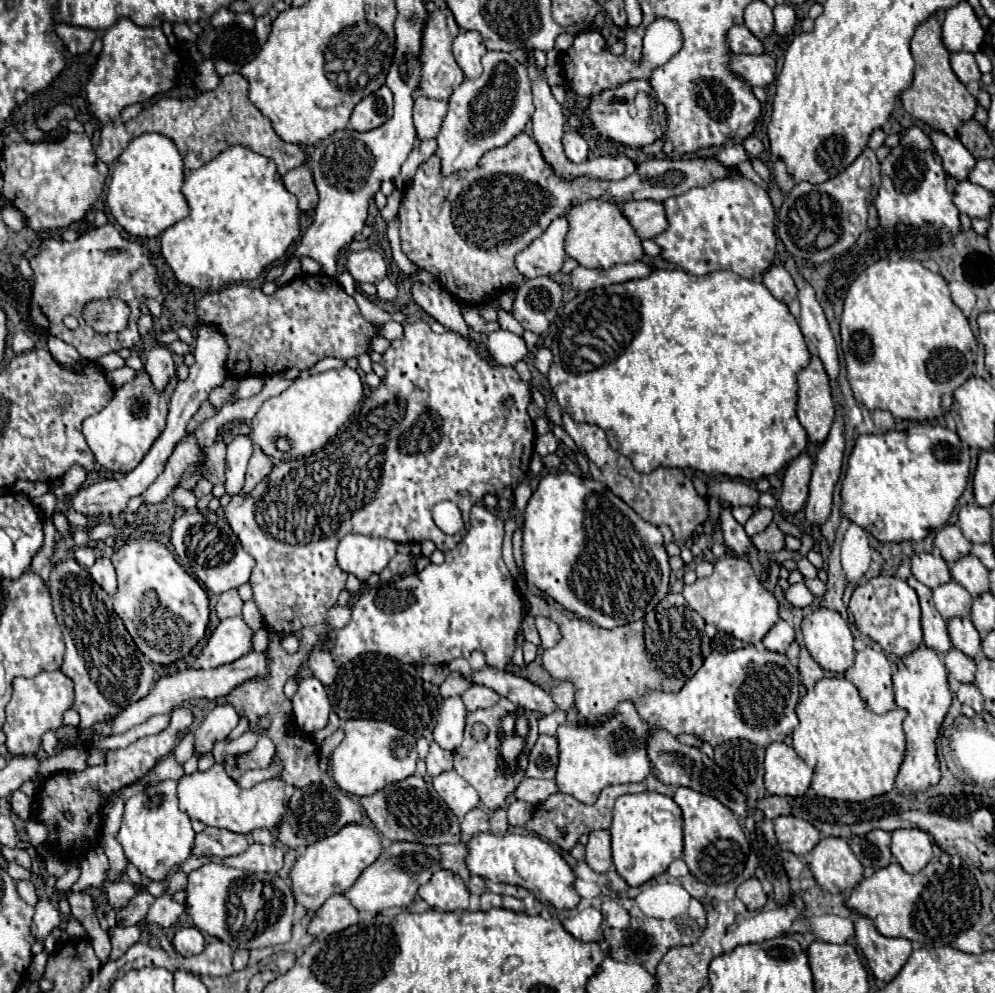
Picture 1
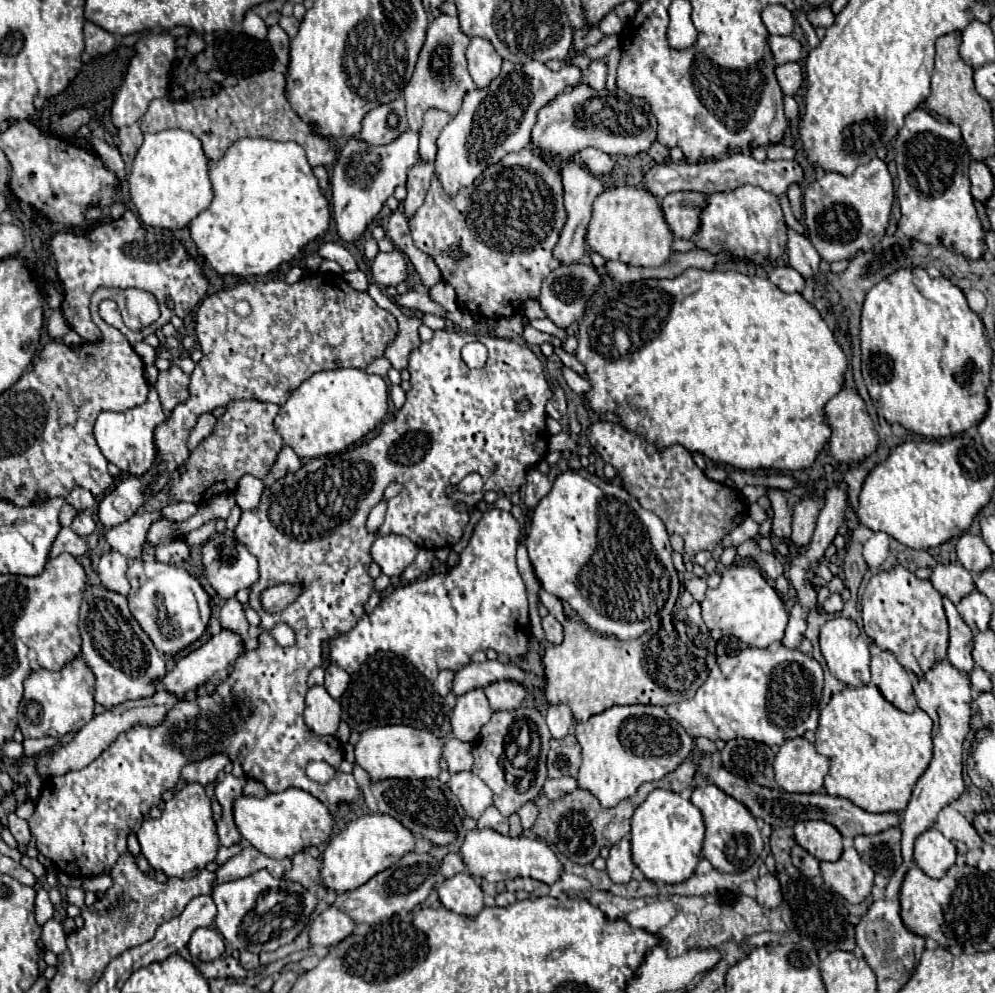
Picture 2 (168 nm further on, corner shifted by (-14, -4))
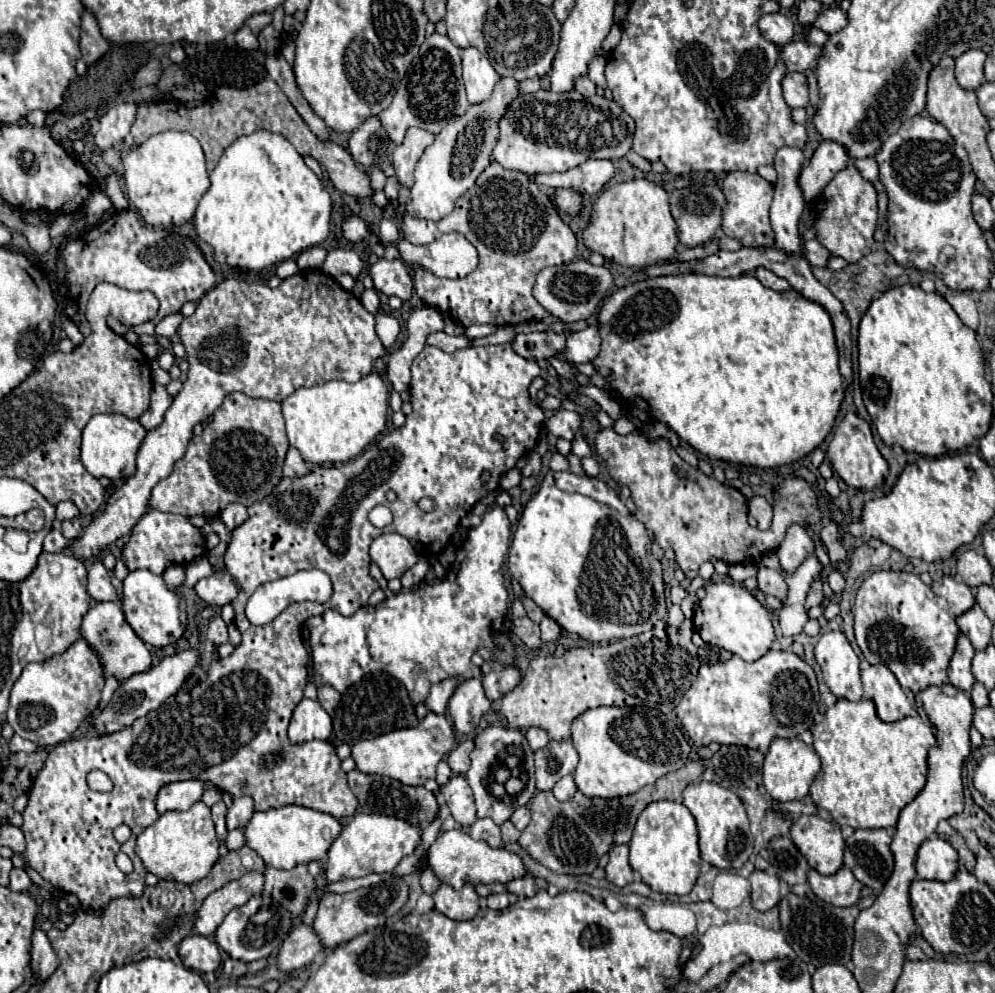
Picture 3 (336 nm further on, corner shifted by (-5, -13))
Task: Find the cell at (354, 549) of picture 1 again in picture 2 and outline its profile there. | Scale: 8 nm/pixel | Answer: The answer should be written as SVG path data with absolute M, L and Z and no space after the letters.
M386 534L376 538L370 554L372 554L372 560L380 564L384 574L400 576L406 570L406 566L414 562L418 550L420 548L410 538L398 536L398 534Z

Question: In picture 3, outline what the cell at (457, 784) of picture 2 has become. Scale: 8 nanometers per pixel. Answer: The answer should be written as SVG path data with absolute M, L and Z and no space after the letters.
M453 775L449 779L449 783L445 783L441 787L441 795L453 815L453 819L463 825L469 827L477 821L475 815L475 801L473 801L473 791L467 785L467 781L461 775Z

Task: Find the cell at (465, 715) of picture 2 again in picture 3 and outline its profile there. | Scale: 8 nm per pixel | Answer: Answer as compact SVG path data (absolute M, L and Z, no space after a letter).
M465 679L463 683L459 683L457 691L449 699L447 709L453 719L455 731L461 735L471 735L491 709L491 703L483 693L481 679Z

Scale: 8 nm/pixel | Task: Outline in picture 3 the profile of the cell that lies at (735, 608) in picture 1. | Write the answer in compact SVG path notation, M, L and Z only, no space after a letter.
M717 581L709 583L705 591L705 599L699 601L699 609L693 613L693 625L701 639L709 645L727 649L729 653L735 653L745 661L757 661L759 657L763 657L775 641L769 611L741 583Z

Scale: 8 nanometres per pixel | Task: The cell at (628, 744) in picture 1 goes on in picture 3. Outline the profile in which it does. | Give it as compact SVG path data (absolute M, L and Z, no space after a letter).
M597 707L589 709L573 721L571 727L571 741L579 753L579 765L575 769L575 785L583 795L601 797L601 799L615 799L625 797L639 791L645 785L653 785L659 777L677 771L689 759L689 743L671 715L665 715L657 709L647 707Z

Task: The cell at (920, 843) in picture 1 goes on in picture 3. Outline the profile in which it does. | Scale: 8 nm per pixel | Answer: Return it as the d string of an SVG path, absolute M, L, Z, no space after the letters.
M927 839L917 851L915 869L919 879L949 881L957 871L957 851L945 839Z

